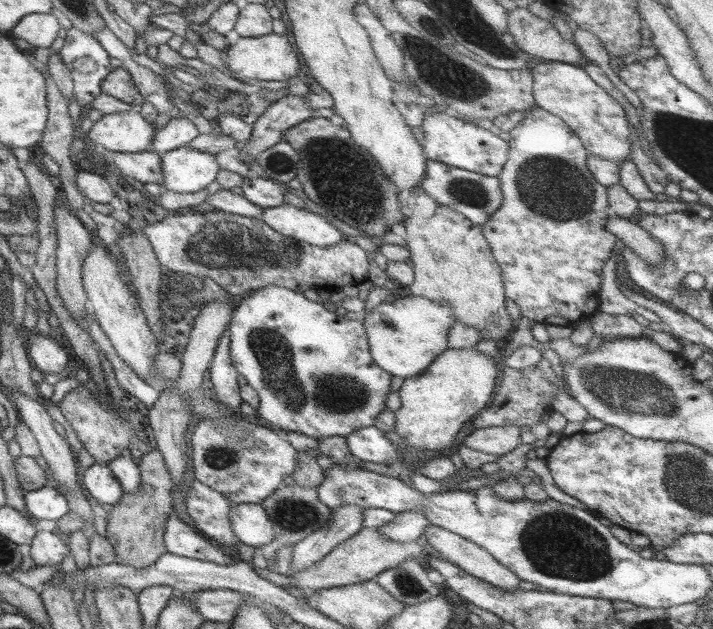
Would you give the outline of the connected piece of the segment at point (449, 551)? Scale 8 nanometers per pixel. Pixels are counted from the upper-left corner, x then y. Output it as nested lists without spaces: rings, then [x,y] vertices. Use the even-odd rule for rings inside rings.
[[[430,524],[423,535],[425,535],[428,540],[427,549],[442,560],[446,560],[458,566],[458,568],[461,568],[464,572],[470,574],[470,576],[474,576],[474,578],[492,584],[492,586],[496,586],[496,588],[502,588],[502,590],[506,590],[506,592],[518,590],[520,578],[518,578],[514,572],[510,571],[509,568],[506,568],[505,565],[500,564],[494,559],[494,556],[485,548],[480,548],[480,546],[465,540],[462,536],[457,536],[439,527],[432,527]]]

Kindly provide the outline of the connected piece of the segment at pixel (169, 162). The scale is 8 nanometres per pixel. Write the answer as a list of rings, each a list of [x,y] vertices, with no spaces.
[[[188,145],[165,152],[161,163],[162,188],[177,194],[204,190],[216,180],[221,169],[214,155],[194,150]]]

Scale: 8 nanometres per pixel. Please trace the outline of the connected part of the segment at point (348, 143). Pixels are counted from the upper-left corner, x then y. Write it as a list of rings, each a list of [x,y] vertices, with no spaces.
[[[315,115],[288,128],[282,136],[283,140],[288,141],[299,154],[300,166],[297,178],[302,184],[302,190],[306,192],[306,196],[312,202],[316,202],[318,206],[332,212],[332,216],[336,216],[344,224],[350,224],[352,228],[358,228],[360,233],[370,237],[382,236],[389,231],[390,227],[396,226],[400,220],[404,220],[397,187],[390,179],[386,179],[382,175],[382,169],[376,163],[376,159],[354,143],[350,131],[344,126],[334,125],[330,119]]]

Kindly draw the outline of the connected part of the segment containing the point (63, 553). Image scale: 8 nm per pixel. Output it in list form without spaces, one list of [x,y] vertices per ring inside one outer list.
[[[37,532],[30,544],[30,558],[37,566],[56,566],[70,553],[68,546],[52,532]]]

